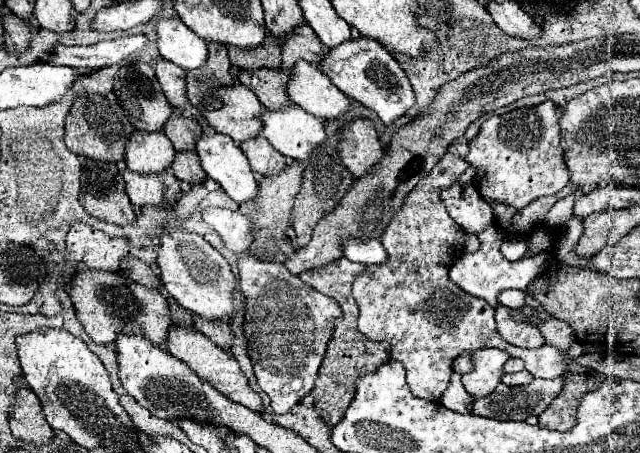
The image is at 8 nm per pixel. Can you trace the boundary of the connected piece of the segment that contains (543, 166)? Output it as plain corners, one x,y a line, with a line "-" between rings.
551,100
517,108
503,116
489,116
479,134
469,142
469,154
465,156
465,162
477,170
473,186
487,202
505,204
515,210
541,196
557,194
569,182
559,142
559,108

